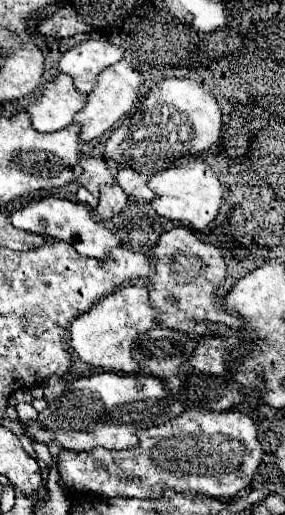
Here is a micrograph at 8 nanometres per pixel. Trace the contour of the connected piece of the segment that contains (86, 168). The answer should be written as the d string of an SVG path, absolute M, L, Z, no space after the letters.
M83 159L81 161L81 167L83 167L83 175L79 175L77 183L81 187L87 187L91 189L91 185L99 187L99 185L113 185L115 181L115 175L113 171L107 167L107 163L103 159Z

